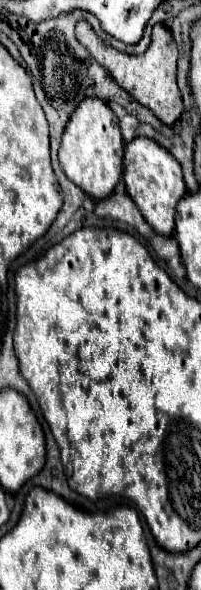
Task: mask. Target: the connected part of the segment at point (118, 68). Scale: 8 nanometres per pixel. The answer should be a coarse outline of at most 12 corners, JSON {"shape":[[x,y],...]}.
{"shape":[[87,21],[79,43],[165,125],[183,111],[177,45],[157,23],[143,55],[105,45]]}

